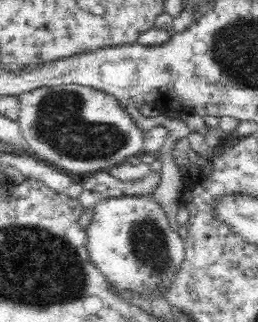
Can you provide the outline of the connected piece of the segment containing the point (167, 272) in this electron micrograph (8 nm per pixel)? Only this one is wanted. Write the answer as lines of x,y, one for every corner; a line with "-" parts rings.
151,194
122,195
99,202
86,227
86,252
106,282
113,288
140,296
149,306
152,296
164,296
177,281
185,256
185,236
170,224
160,203

